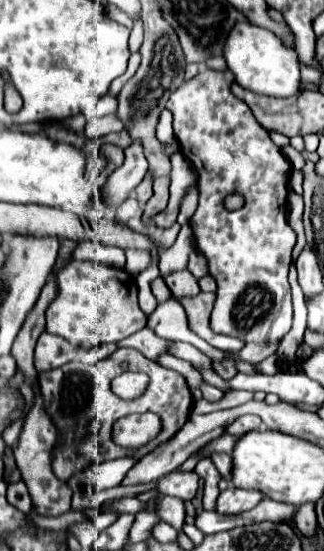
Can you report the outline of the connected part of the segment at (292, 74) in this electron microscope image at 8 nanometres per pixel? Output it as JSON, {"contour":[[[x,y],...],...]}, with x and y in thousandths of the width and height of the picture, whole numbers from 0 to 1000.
{"contour":[[[738,38],[701,74],[694,74],[694,96],[688,96],[701,122],[725,136],[725,147],[769,165],[787,165],[799,172],[830,176],[892,176],[923,165],[929,143],[923,143],[923,118],[917,118],[917,96],[892,85],[880,85],[836,56],[775,45],[762,38]]]}

